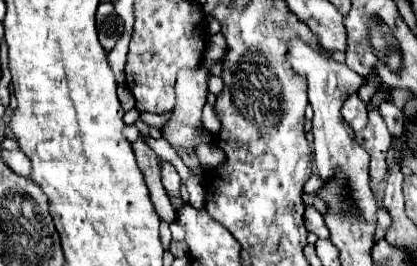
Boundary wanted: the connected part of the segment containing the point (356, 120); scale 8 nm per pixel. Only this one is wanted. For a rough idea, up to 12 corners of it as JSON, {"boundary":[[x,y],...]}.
{"boundary":[[350,95],[342,115],[352,131],[362,131],[368,121],[366,103]]}

